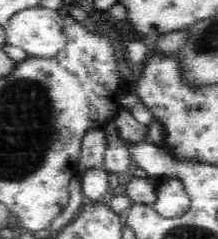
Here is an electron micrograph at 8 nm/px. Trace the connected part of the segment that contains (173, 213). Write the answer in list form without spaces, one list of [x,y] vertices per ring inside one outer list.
[[[156,177],[157,198],[151,206],[165,218],[175,218],[190,209],[188,185],[179,177]]]

